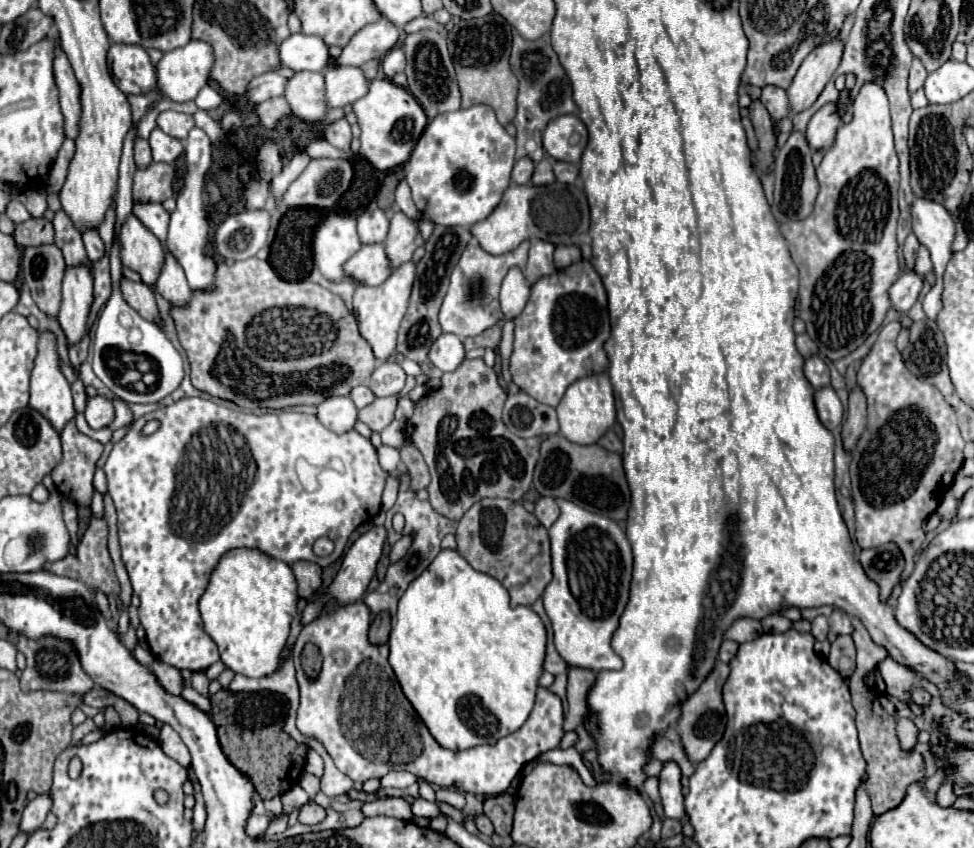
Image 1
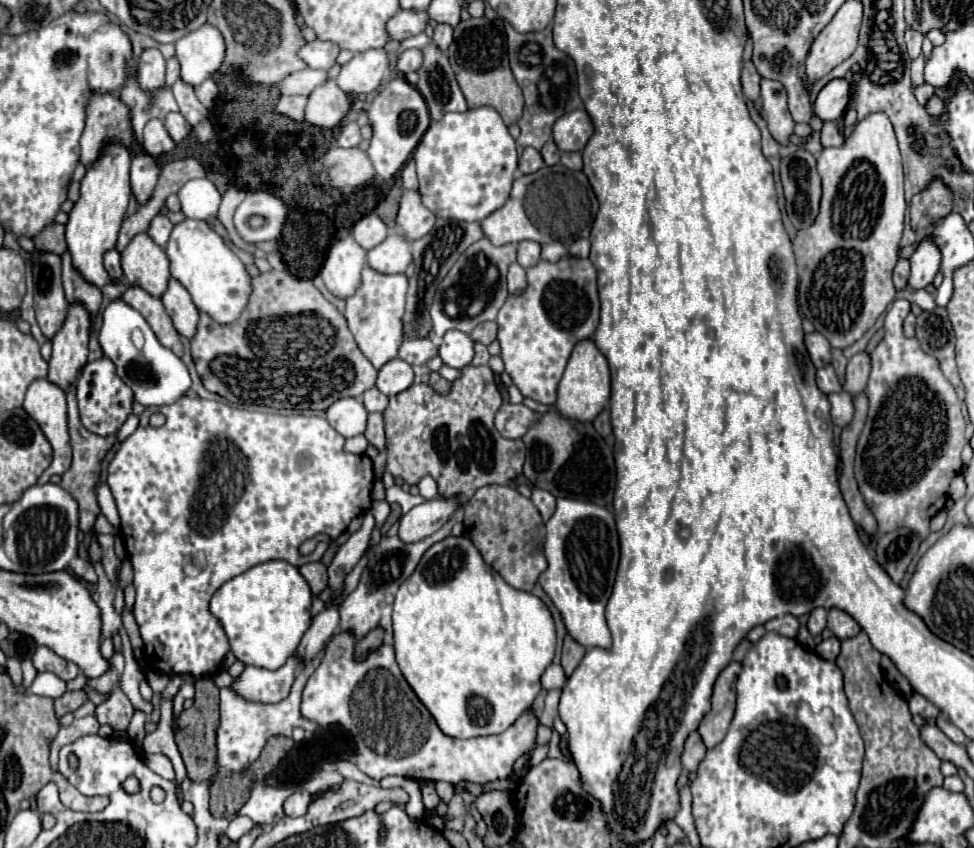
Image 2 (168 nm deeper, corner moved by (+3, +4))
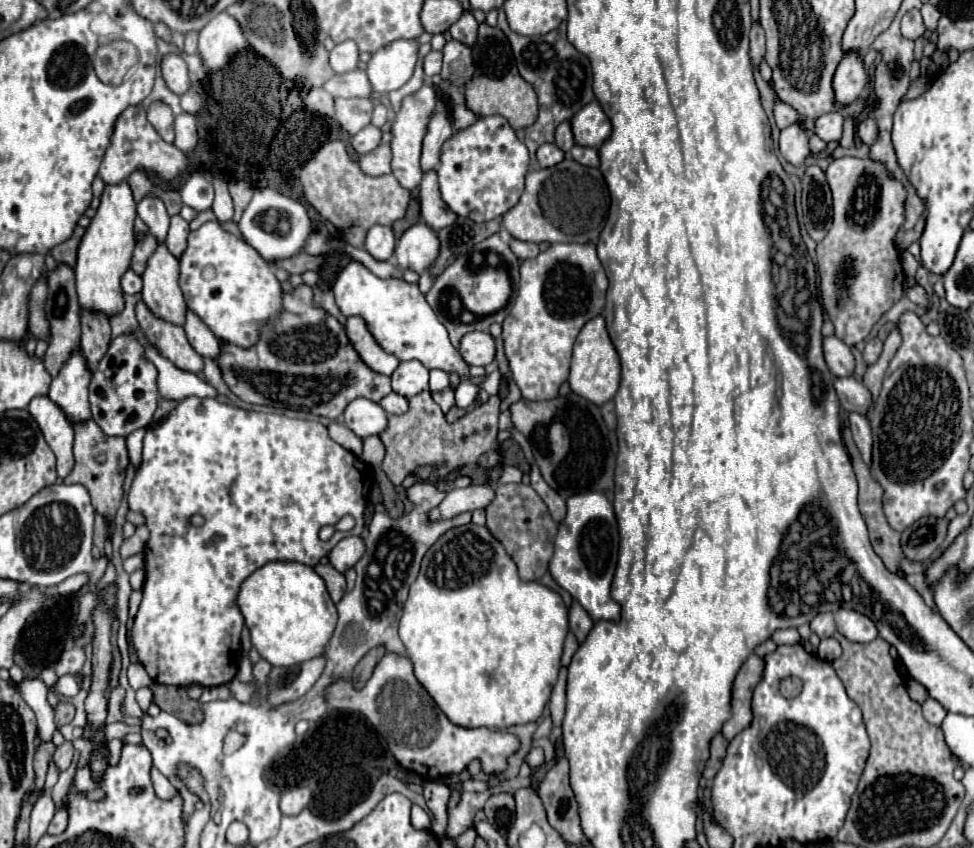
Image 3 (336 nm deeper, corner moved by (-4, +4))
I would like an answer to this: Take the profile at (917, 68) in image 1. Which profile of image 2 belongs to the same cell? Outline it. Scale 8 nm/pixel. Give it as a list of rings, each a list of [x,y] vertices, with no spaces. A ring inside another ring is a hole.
[[[906,28],[904,38],[906,38],[906,46],[908,46],[908,54],[910,54],[910,58],[916,58],[916,56],[920,54],[920,50],[922,50],[922,40],[924,40],[924,34],[918,34],[916,30]]]

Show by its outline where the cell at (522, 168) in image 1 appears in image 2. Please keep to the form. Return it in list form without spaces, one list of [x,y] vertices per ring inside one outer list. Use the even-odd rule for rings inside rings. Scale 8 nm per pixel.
[[[526,148],[526,150],[522,152],[522,156],[520,156],[520,172],[530,174],[530,172],[540,170],[542,166],[544,166],[544,162],[542,162],[542,154],[540,154],[538,150]]]

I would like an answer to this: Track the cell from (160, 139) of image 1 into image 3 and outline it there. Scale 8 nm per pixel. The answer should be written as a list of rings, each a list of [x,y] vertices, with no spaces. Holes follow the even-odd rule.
[[[153,102],[147,110],[147,120],[165,142],[173,144],[173,112],[167,104]]]

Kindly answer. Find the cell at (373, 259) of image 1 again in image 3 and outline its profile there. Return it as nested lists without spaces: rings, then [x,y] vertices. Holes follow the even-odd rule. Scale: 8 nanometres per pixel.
[[[425,222],[413,224],[397,240],[393,258],[401,270],[415,270],[419,274],[425,272],[433,264],[433,258],[437,258],[435,230],[429,230],[429,226],[425,226]]]

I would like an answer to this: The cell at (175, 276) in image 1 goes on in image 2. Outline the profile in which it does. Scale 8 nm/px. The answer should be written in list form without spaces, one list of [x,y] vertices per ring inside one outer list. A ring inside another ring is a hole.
[[[172,278],[168,284],[168,290],[162,296],[162,302],[164,302],[164,308],[170,314],[178,334],[192,340],[196,334],[196,326],[198,326],[198,310],[194,306],[190,294],[186,292],[186,288],[178,280]]]

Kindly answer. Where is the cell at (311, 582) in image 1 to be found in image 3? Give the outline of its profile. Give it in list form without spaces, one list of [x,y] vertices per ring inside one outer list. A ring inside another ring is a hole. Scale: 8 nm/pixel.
[[[317,564],[315,566],[315,572],[325,580],[325,586],[329,590],[329,596],[337,604],[343,598],[343,594],[345,594],[345,576],[341,572],[337,572],[331,564],[325,564],[325,566],[323,564]]]

